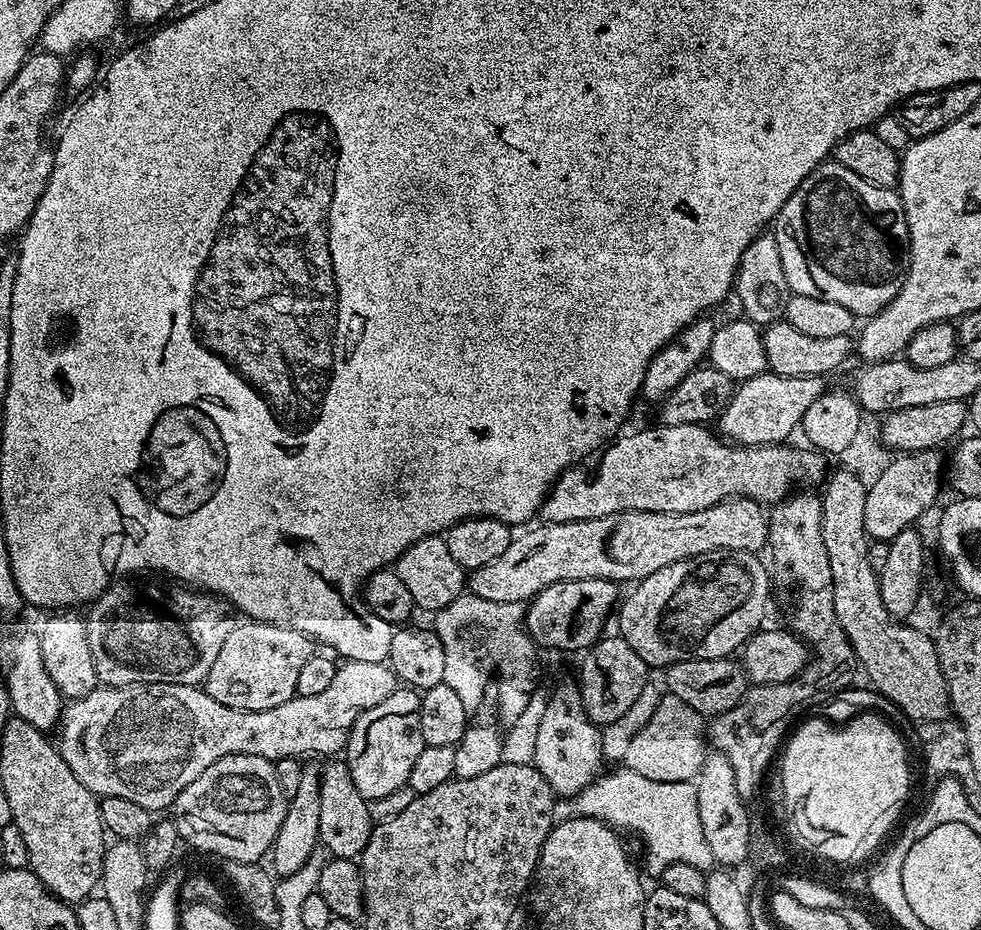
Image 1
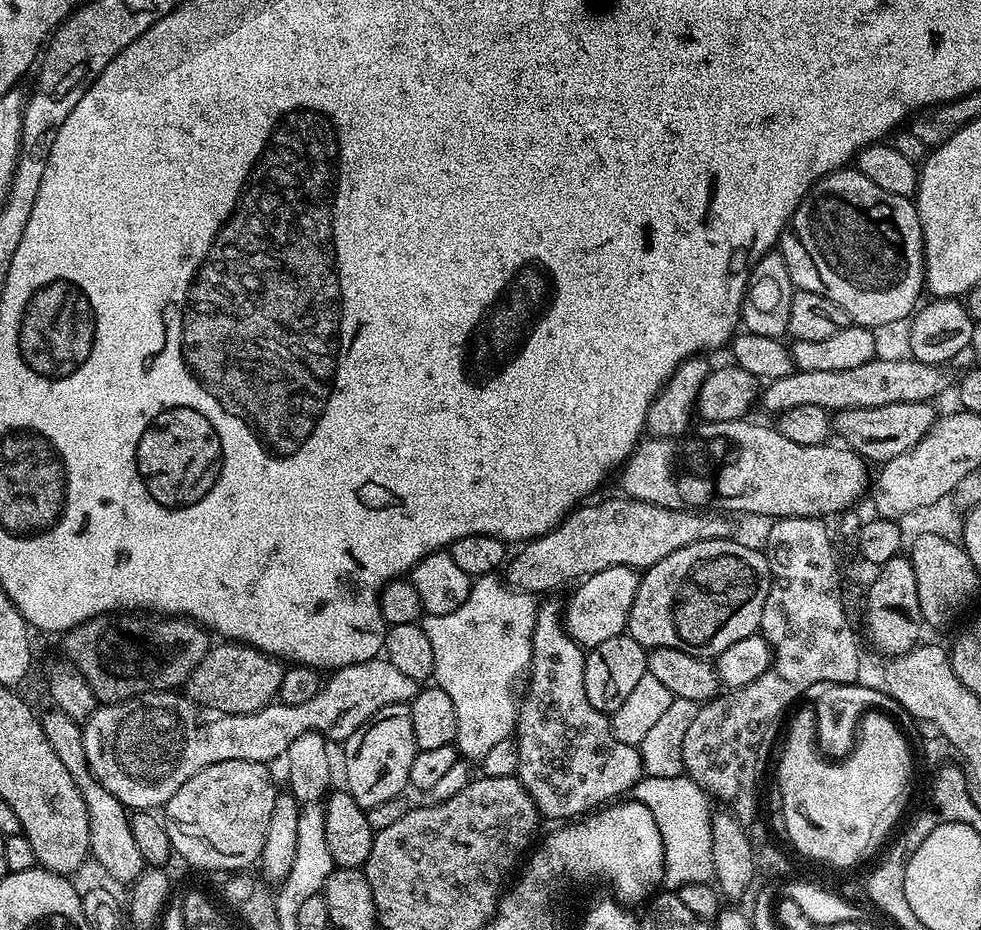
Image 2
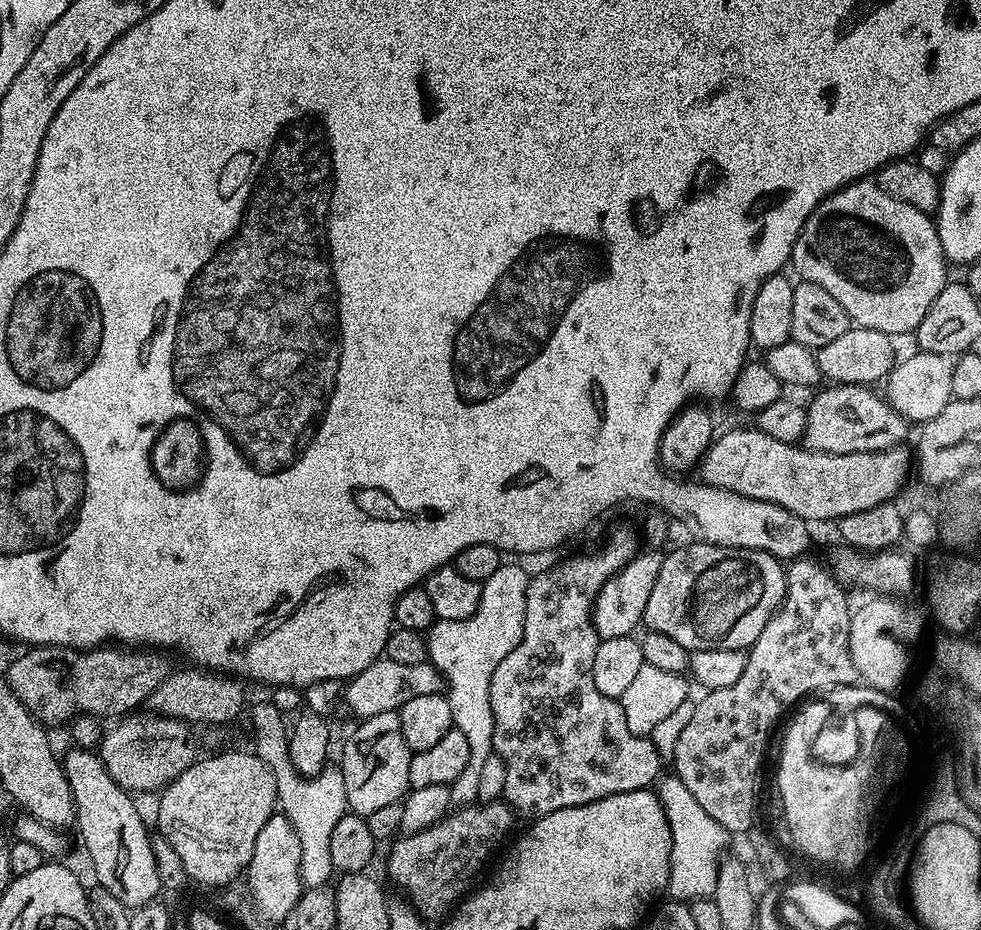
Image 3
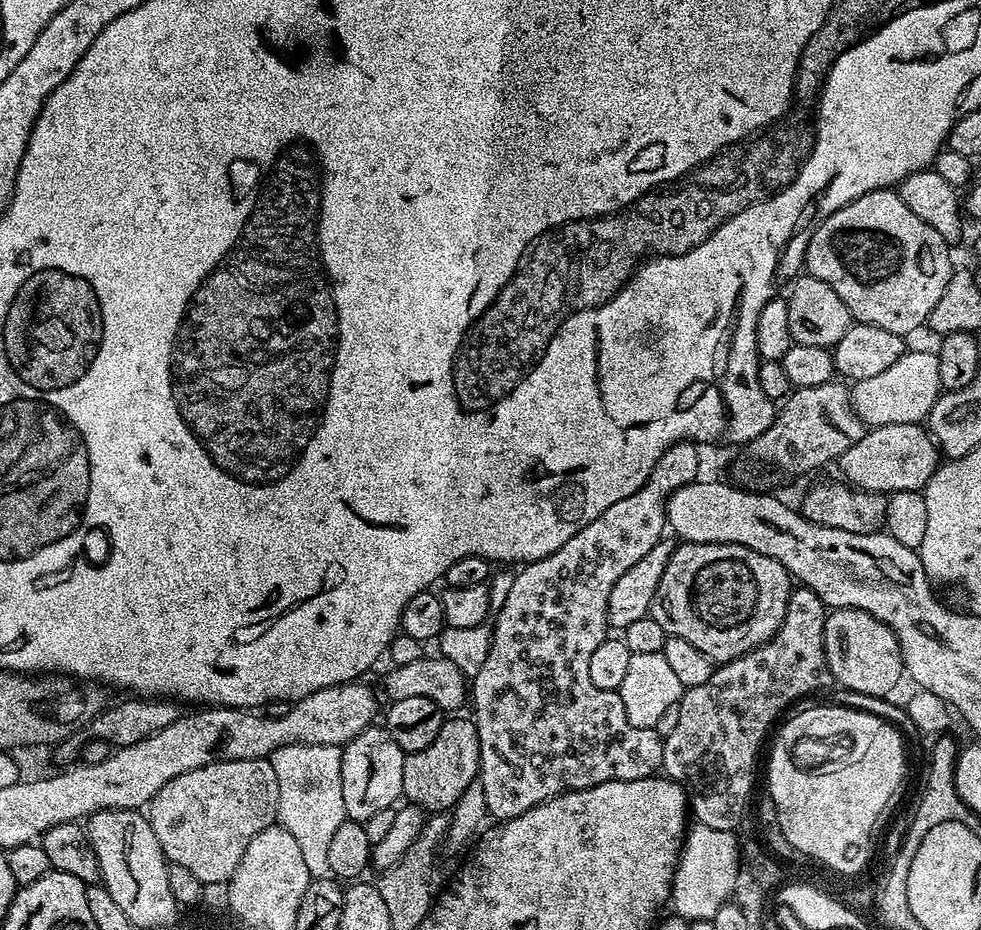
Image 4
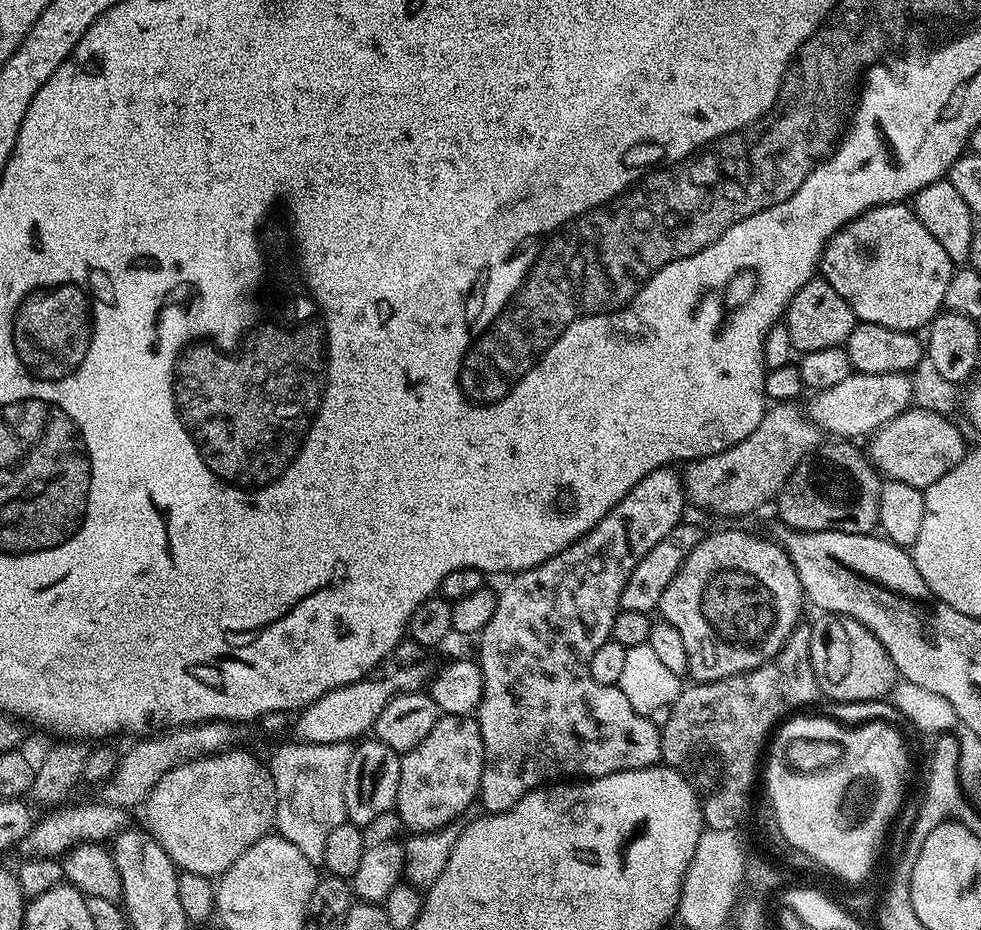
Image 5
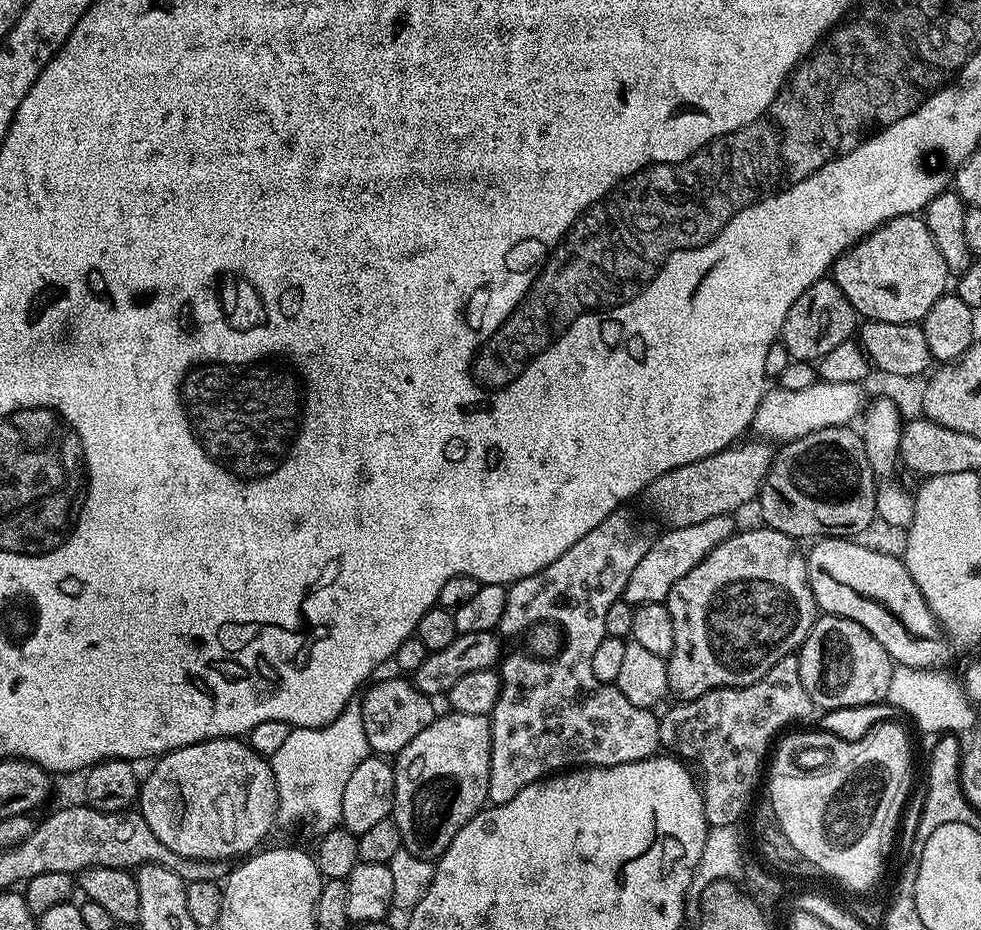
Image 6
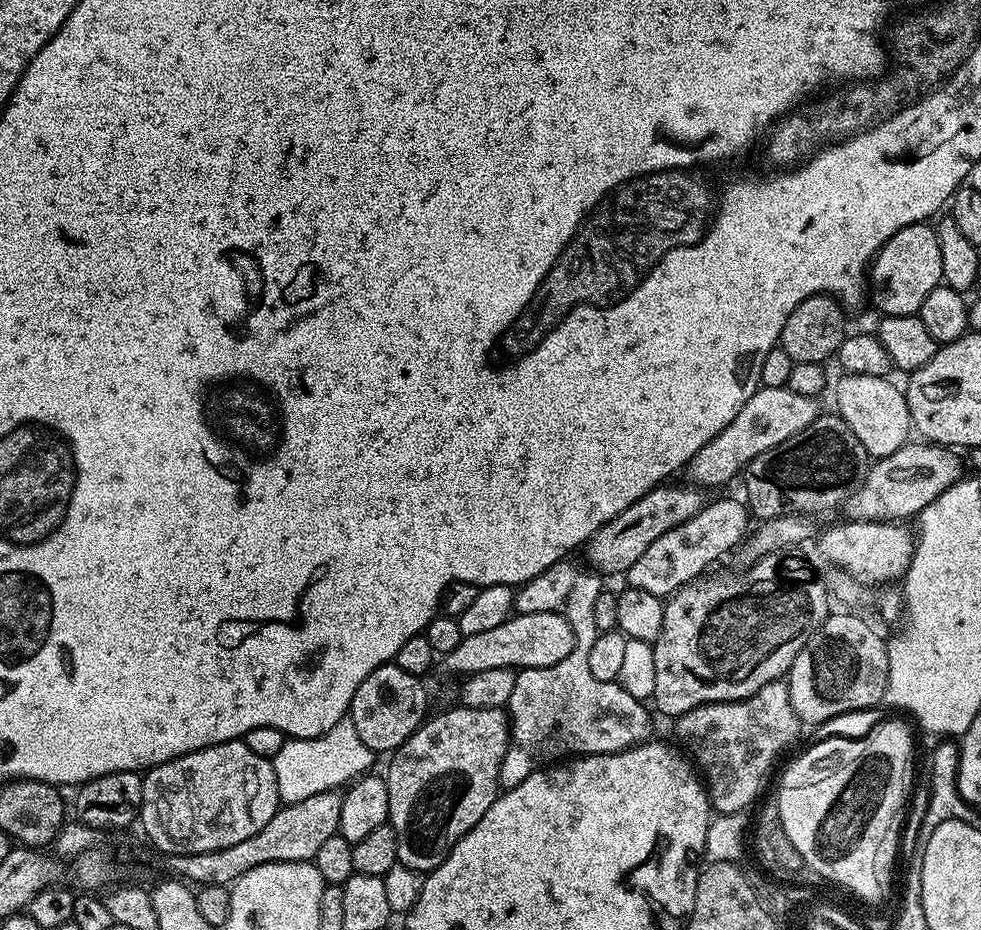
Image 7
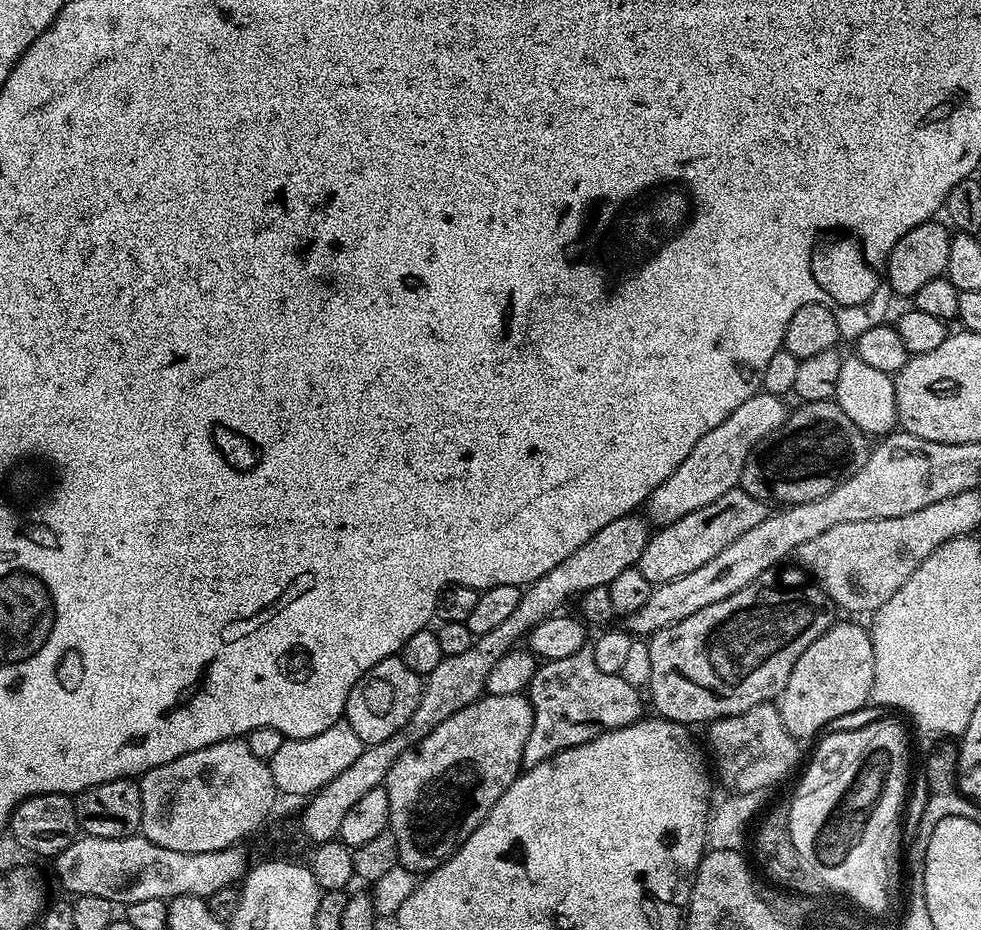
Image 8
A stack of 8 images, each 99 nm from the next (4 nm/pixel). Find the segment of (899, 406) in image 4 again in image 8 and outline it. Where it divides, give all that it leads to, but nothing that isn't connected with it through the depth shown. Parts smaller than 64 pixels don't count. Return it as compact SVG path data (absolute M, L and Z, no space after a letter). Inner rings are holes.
M761 390L742 402L742 406L738 406L738 410L734 410L726 422L714 426L710 434L702 434L702 438L698 438L690 450L686 462L682 462L682 466L678 466L678 470L674 470L674 474L670 474L670 478L666 478L666 482L662 482L662 486L658 486L648 496L647 519L656 526L673 524L694 510L702 510L702 506L710 506L714 498L722 498L722 494L737 487L754 446L783 426L786 419L784 403L781 397Z

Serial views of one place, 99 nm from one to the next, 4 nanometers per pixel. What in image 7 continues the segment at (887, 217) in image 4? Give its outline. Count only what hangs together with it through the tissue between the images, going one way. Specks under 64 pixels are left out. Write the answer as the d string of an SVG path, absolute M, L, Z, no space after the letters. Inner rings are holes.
M931 223L911 224L894 238L890 238L877 252L870 265L870 300L877 304L886 316L915 316L920 311L926 294L934 290L944 279L942 274L942 250L938 250L938 238Z

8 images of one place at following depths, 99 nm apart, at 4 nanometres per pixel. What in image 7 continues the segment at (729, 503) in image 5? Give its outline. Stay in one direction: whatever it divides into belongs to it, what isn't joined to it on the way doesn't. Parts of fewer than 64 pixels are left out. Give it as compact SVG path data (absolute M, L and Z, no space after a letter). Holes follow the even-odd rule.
M665 482L659 488L650 490L638 502L626 506L622 514L610 518L610 522L597 530L586 545L588 551L587 563L595 571L605 577L627 574L630 566L642 558L642 553L647 550L657 538L662 538L666 530L674 530L674 526L682 526L682 522L690 522L698 510L702 510L706 503L705 493L699 487L691 483L672 484L676 482Z

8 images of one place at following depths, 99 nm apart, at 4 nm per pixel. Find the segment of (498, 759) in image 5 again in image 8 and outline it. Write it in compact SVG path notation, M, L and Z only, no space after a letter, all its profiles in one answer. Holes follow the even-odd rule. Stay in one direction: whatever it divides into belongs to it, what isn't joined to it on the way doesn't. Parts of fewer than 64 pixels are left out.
M588 646L561 660L541 663L526 689L528 700L532 703L532 725L530 738L526 738L526 746L522 750L521 765L525 769L533 768L562 750L590 742L604 732L630 726L642 716L639 694L638 688L626 682L621 675L602 674L602 670L598 670L598 665L594 663L594 654Z

